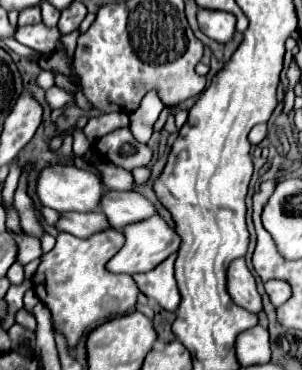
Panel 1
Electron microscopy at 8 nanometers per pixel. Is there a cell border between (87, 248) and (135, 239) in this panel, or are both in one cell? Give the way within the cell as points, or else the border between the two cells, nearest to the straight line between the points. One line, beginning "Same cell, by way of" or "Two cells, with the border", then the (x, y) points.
Two cells, with the border (122, 230), (125, 237), (124, 246), (108, 261), (106, 267), (112, 273), (127, 273), (132, 276)

